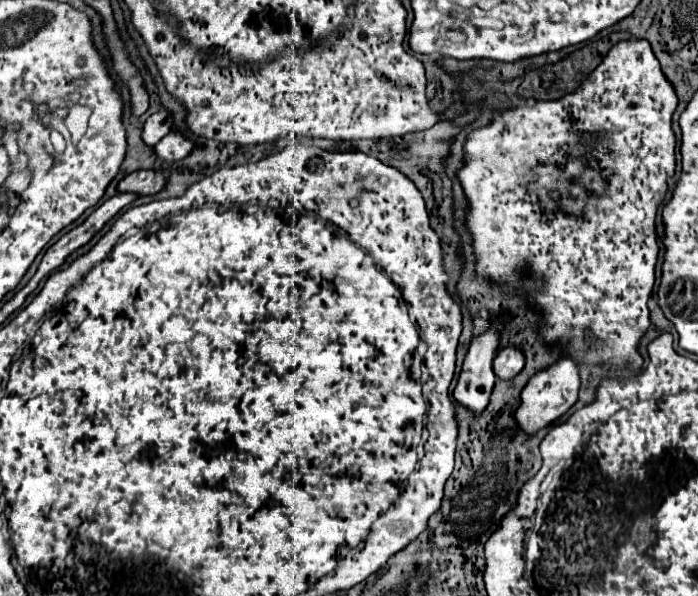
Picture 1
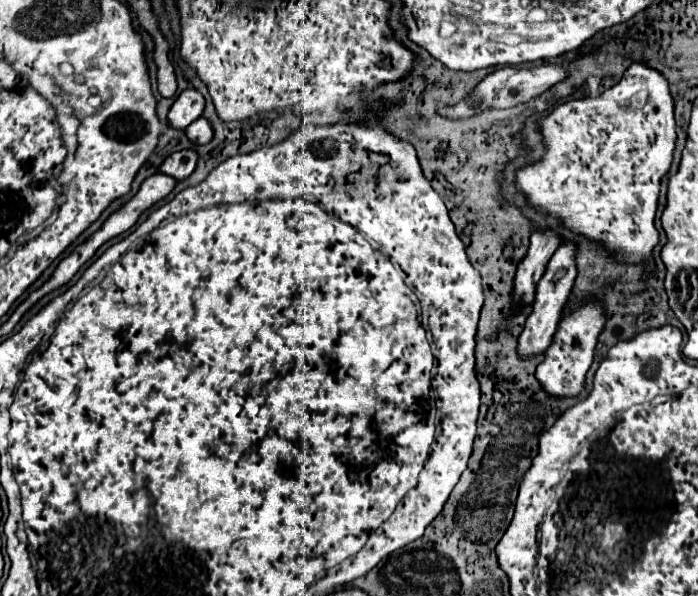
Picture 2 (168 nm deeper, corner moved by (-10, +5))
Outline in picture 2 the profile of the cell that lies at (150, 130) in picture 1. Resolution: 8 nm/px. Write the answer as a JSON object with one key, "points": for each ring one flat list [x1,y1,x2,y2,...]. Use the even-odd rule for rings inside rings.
{"points":[[196,88,184,90,184,92,176,98,174,106,170,108,170,114,168,114,170,124,172,124,174,128,182,128,182,130,184,130,186,126,190,126,190,122,194,122,196,118,202,116,204,104,206,104,206,100,204,100,204,96,202,96]]}

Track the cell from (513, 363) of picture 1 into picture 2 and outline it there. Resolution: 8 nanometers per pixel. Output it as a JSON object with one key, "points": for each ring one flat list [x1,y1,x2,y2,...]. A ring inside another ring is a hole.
{"points":[[562,242,558,246,558,250,554,252,554,256,550,258,548,266,546,266,546,272,544,276,540,278,538,286,536,286,536,296,534,296,534,302,532,302,532,314,528,316,526,320,526,326,520,334,520,340,518,340,518,350,520,350,520,356,522,358,532,358,540,352,544,352,550,342,552,342,552,336,558,328,558,322,562,320,562,308,572,292,572,286,574,286,574,280,576,280,576,242]]}

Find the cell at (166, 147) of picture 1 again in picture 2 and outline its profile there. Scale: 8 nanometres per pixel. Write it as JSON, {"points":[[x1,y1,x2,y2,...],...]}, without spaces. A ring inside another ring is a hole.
{"points":[[200,116,198,120,194,120,188,128,186,128,186,134,188,134,188,138,194,142,194,144,208,144,210,140,212,140,212,134,214,134,214,130,212,130,212,126,210,126,210,122,204,118,204,116]]}

